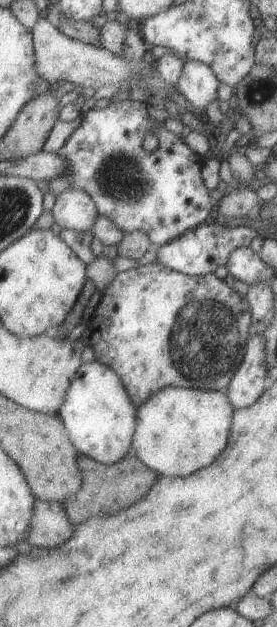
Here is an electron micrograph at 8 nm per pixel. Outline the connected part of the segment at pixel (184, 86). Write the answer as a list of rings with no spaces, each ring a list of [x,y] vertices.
[[[189,60],[183,63],[176,91],[184,95],[194,109],[203,110],[216,98],[218,78],[202,62]]]

